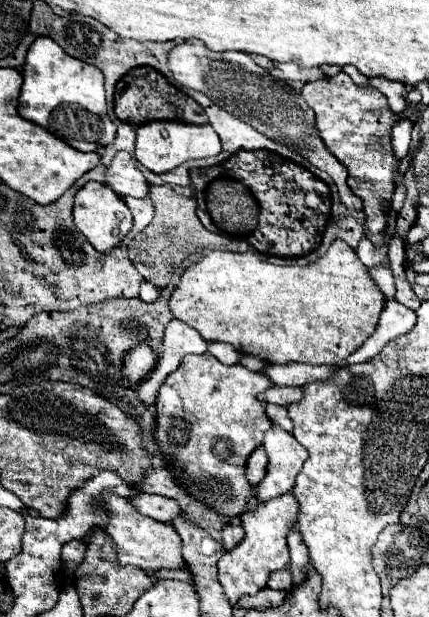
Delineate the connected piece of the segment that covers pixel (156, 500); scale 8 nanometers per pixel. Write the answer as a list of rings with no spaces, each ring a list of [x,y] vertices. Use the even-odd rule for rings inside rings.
[[[138,495],[130,499],[134,503],[134,507],[150,517],[156,519],[160,523],[172,523],[172,519],[176,519],[178,515],[182,515],[182,507],[178,505],[176,499],[170,497],[162,497],[162,495]]]

